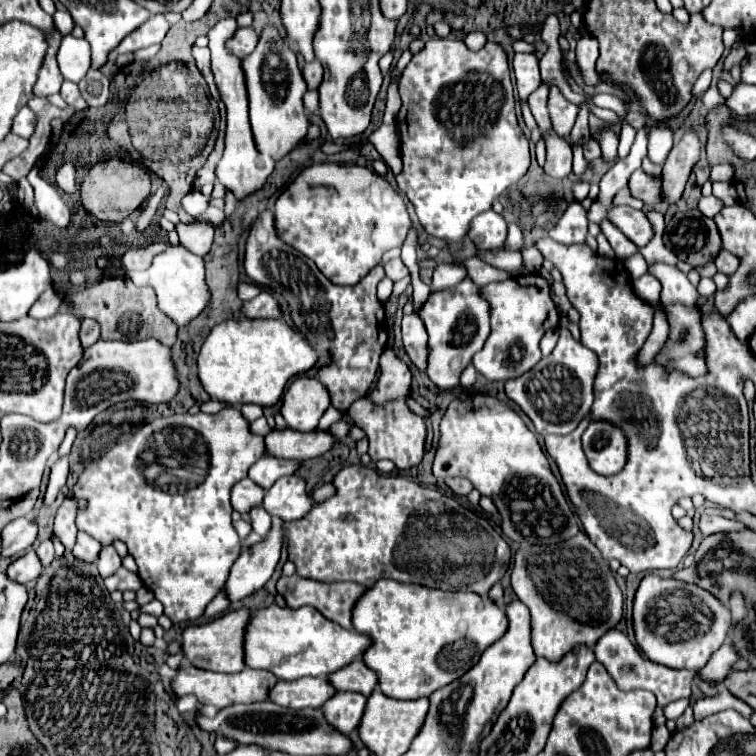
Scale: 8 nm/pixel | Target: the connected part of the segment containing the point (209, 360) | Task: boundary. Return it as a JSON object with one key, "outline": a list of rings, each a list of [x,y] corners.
{"outline":[[[241,318],[241,320],[225,320],[217,324],[207,336],[197,358],[199,380],[211,398],[217,398],[229,404],[251,402],[259,406],[273,406],[281,398],[287,382],[293,376],[305,374],[311,368],[315,368],[317,362],[319,362],[317,350],[313,350],[309,342],[305,342],[305,338],[293,326],[289,326],[285,320],[265,320],[265,318],[263,320]]]}

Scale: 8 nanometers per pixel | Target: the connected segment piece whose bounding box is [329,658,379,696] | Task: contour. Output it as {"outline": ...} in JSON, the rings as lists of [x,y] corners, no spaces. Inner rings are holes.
{"outline":[[[361,658],[361,662],[355,660],[353,664],[337,670],[337,674],[331,674],[329,682],[337,690],[355,690],[369,696],[379,680],[377,680],[377,674],[371,668],[367,668]]]}

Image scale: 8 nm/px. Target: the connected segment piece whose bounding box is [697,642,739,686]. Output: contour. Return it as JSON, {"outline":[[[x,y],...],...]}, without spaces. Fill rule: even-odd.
{"outline":[[[725,642],[711,658],[711,662],[699,672],[697,680],[701,684],[707,686],[707,680],[709,682],[715,682],[717,686],[723,684],[723,678],[733,670],[733,664],[739,660],[739,654],[737,650],[733,650],[733,644],[731,642]],[[703,678],[703,680],[701,680]]]}

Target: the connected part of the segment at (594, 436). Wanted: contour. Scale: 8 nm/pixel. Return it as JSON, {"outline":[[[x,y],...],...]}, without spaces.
{"outline":[[[593,420],[583,434],[583,450],[589,466],[603,476],[613,476],[627,464],[625,432],[611,422]]]}

